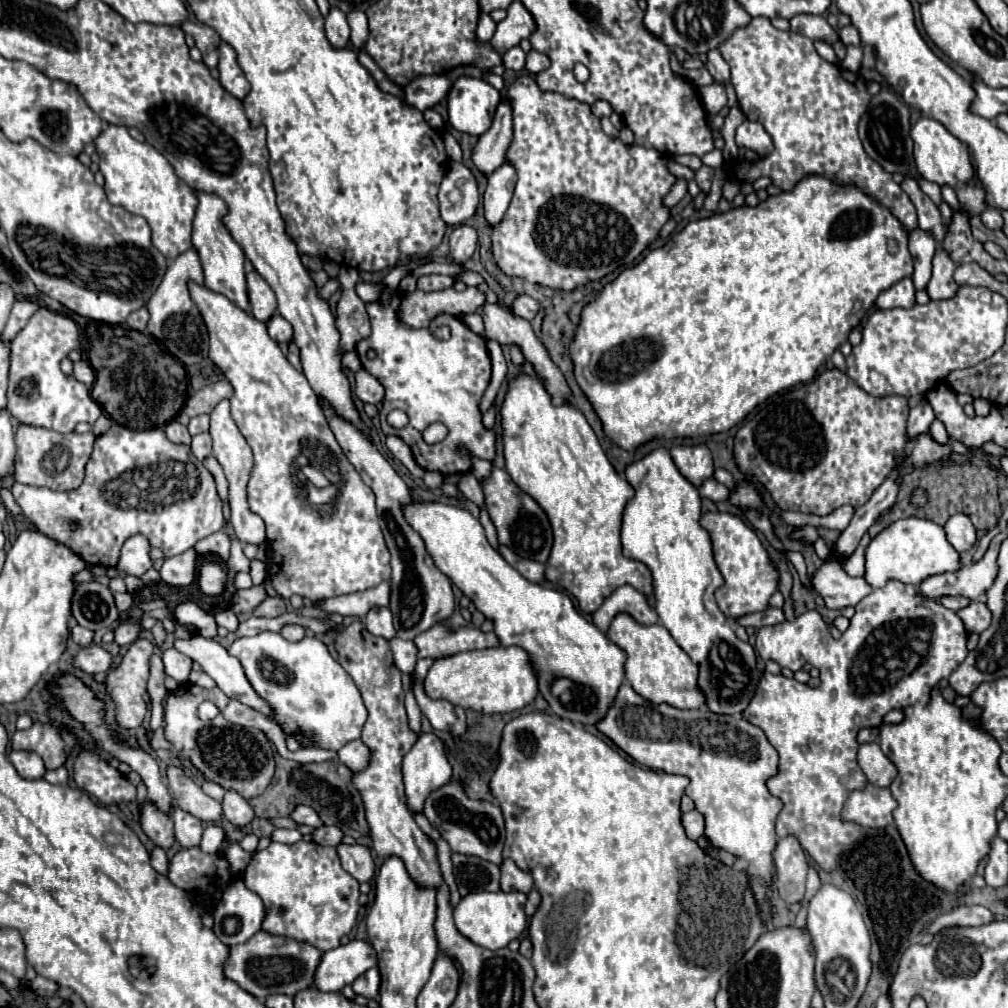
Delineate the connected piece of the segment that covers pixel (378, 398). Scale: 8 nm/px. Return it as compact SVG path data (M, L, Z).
M361 368L357 374L355 374L355 394L363 400L363 402L371 402L371 404L381 404L383 398L385 398L385 388L383 384L373 376L369 374L365 368Z

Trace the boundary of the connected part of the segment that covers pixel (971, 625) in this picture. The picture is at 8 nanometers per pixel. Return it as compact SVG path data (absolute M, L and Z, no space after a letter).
M973 600L969 606L961 608L957 612L957 616L965 622L965 628L969 632L979 632L979 634L989 628L991 618L993 618L989 606L983 600Z

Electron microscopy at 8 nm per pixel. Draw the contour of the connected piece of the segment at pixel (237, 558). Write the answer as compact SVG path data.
M237 538L231 540L231 554L229 554L229 560L225 564L233 572L249 572L249 558L243 554L241 542Z

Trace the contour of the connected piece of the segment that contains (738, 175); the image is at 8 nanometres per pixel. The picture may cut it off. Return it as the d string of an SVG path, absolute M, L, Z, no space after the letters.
M763 16L753 18L747 28L735 30L735 34L719 46L719 52L725 58L725 62L731 66L731 84L737 92L739 108L743 110L743 114L747 118L757 118L765 126L765 130L771 134L773 144L775 144L775 148L769 156L765 156L753 164L739 160L739 158L727 160L725 170L727 170L729 178L733 178L737 182L739 180L753 182L761 176L769 176L773 180L773 184L781 190L791 190L801 178L805 178L809 174L823 174L839 184L855 182L869 196L873 196L881 204L889 206L893 210L893 214L905 224L907 230L913 230L917 226L917 212L915 212L915 206L909 200L909 196L901 190L901 186L893 180L893 176L889 172L885 172L885 168L879 162L875 162L873 158L869 158L865 154L863 144L859 140L857 126L871 102L871 94L867 92L867 84L861 74L843 70L835 64L829 64L815 52L811 38L805 38L803 34L797 34L791 30L789 32L777 30L771 26L769 18L763 18Z

